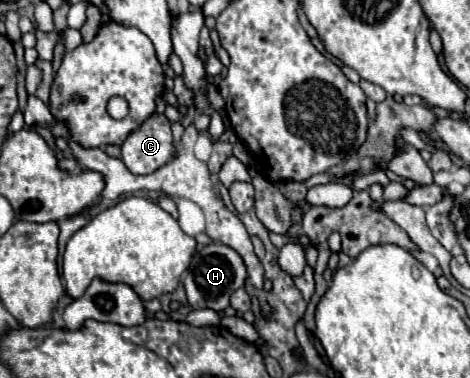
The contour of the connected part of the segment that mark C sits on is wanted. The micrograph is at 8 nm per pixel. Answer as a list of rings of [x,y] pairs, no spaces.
[[[166,115],[148,117],[122,145],[122,161],[136,175],[148,175],[174,155],[170,121]]]

